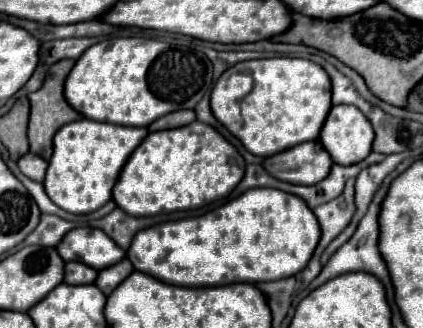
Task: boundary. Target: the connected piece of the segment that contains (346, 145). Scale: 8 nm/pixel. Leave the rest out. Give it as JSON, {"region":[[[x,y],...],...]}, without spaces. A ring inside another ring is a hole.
{"region":[[[335,105],[321,129],[319,141],[339,165],[353,165],[371,153],[375,131],[371,121],[353,105]]]}

